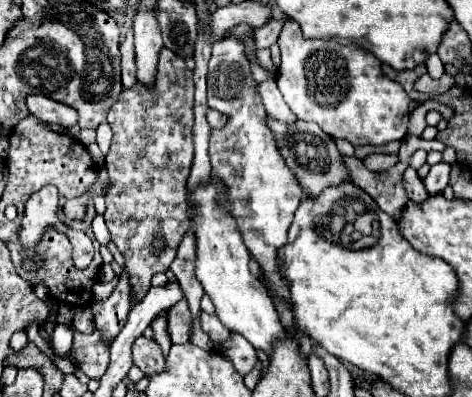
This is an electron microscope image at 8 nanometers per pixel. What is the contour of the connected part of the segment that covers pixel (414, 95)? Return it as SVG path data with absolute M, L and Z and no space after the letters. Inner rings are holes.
M417 66L413 70L405 70L405 72L397 74L397 82L405 88L405 92L409 94L411 99L418 102L420 102L420 93L415 90L414 84L421 74L425 74L425 66Z

